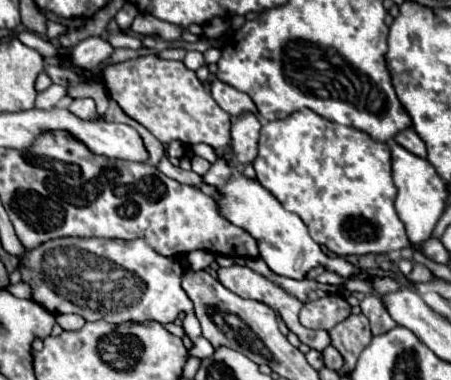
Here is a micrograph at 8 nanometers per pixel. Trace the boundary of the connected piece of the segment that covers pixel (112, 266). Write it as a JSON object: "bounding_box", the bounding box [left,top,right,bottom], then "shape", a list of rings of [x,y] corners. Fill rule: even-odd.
{"bounding_box":[17,237,215,359],"shape":[[[79,237],[47,241],[27,251],[19,259],[17,271],[21,273],[23,281],[29,283],[31,299],[49,313],[77,313],[85,321],[105,319],[115,325],[127,321],[159,321],[165,325],[175,321],[175,315],[183,311],[186,315],[183,327],[187,337],[193,341],[189,355],[203,359],[211,357],[215,351],[201,335],[191,299],[181,287],[181,261],[155,253],[155,249],[151,249],[143,237],[133,241]]]}

